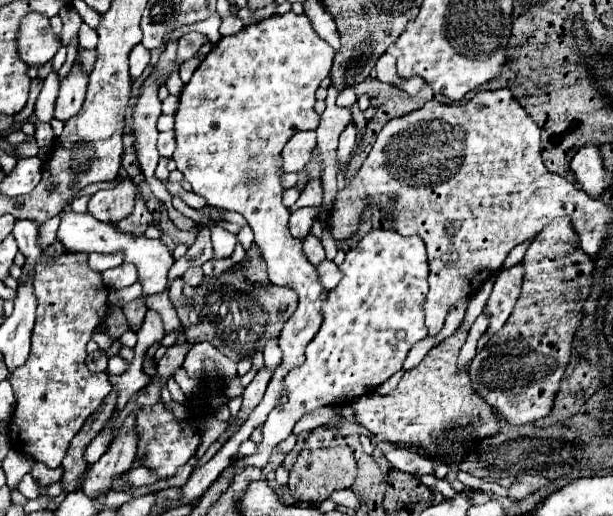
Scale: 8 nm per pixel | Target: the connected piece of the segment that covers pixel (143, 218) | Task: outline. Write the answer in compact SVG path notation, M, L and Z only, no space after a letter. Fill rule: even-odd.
M138 197L136 199L136 205L134 205L134 211L132 211L132 215L128 215L126 219L122 219L120 223L116 223L118 225L118 229L122 229L122 231L128 231L128 233L144 233L146 231L146 227L152 223L152 215L148 213L148 209L146 209L146 205L144 205L144 201Z

